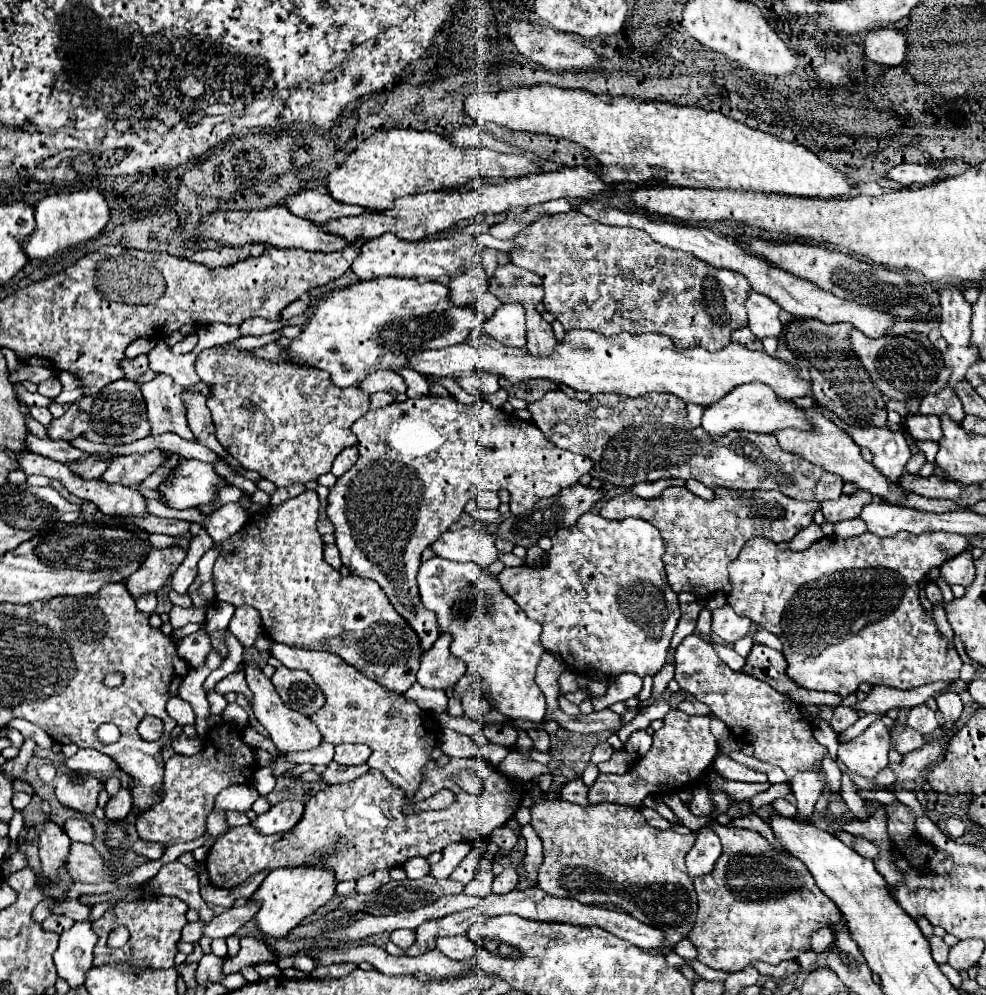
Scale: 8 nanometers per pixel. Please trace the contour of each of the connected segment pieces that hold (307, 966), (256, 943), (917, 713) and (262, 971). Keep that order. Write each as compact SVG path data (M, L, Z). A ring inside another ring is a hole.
M298 954L298 956L294 958L294 968L302 970L302 972L308 972L308 974L310 974L316 966L318 966L318 962L314 962L314 958L310 958L310 956Z
M242 938L242 948L234 958L228 958L224 962L224 972L238 972L242 966L254 966L258 962L276 962L274 954L256 938Z
M926 704L922 706L914 706L908 714L908 722L906 722L910 728L918 730L920 734L932 734L936 728L938 728L938 720L934 716L934 710L930 710Z
M261 963L254 966L254 969L262 979L276 978L276 976L280 976L282 974L282 971L274 963Z

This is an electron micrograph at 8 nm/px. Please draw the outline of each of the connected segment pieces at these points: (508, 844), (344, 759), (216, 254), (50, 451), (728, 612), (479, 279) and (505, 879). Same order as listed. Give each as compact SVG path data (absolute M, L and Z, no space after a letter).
M500 826L490 834L490 840L496 842L504 852L510 852L514 848L514 844L518 842L518 836L520 836L520 832L510 830L508 826Z
M340 744L336 746L334 762L340 766L358 766L364 764L370 756L370 748L364 744Z
M248 244L248 246L240 246L240 248L206 248L206 250L198 250L192 260L206 264L208 268L216 268L216 266L228 266L228 264L236 264L240 260L246 260L248 256L260 256L264 254L264 244Z
M32 434L26 436L26 448L34 454L40 454L40 456L46 456L46 458L52 458L56 462L62 462L62 464L68 464L72 460L80 460L84 456L82 450L70 446L68 442L64 440L40 440Z
M728 604L712 612L712 632L730 644L742 638L748 632L750 624L752 622L746 616L736 614Z
M482 266L464 270L464 274L448 282L448 300L452 306L472 306L480 294L486 292L488 278Z
M514 868L510 870L504 870L502 874L498 874L492 882L492 892L494 894L504 894L504 892L512 892L518 884L518 874Z

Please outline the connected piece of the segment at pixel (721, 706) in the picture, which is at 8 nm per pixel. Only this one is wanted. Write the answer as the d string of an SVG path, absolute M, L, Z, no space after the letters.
M688 636L680 642L680 646L674 652L676 660L676 676L674 680L684 692L690 692L696 696L698 702L704 702L710 706L710 710L732 730L732 734L754 746L754 756L762 762L780 766L784 774L788 776L788 782L792 782L794 774L798 772L816 772L822 778L822 792L830 796L828 812L836 818L842 818L848 814L848 806L842 800L840 792L832 792L826 784L826 774L822 770L824 754L828 752L826 746L818 744L812 734L812 722L804 718L800 704L796 704L788 694L776 692L770 688L770 684L748 676L744 672L730 670L714 652L710 642L702 640L700 636Z

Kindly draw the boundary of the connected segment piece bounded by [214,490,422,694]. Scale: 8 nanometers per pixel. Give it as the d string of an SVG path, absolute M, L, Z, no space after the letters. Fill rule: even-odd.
M306 490L304 494L284 502L280 508L272 508L268 518L250 518L244 526L246 534L242 540L234 534L222 544L222 552L214 564L216 598L234 606L254 606L262 616L266 634L274 642L282 642L294 648L334 652L364 676L376 680L380 686L396 694L404 694L416 682L416 672L422 658L420 638L412 626L408 626L408 622L394 610L376 580L360 578L356 574L342 576L324 560L324 543L320 532L316 530L318 508L318 494ZM228 548L236 548L236 556L226 556Z

